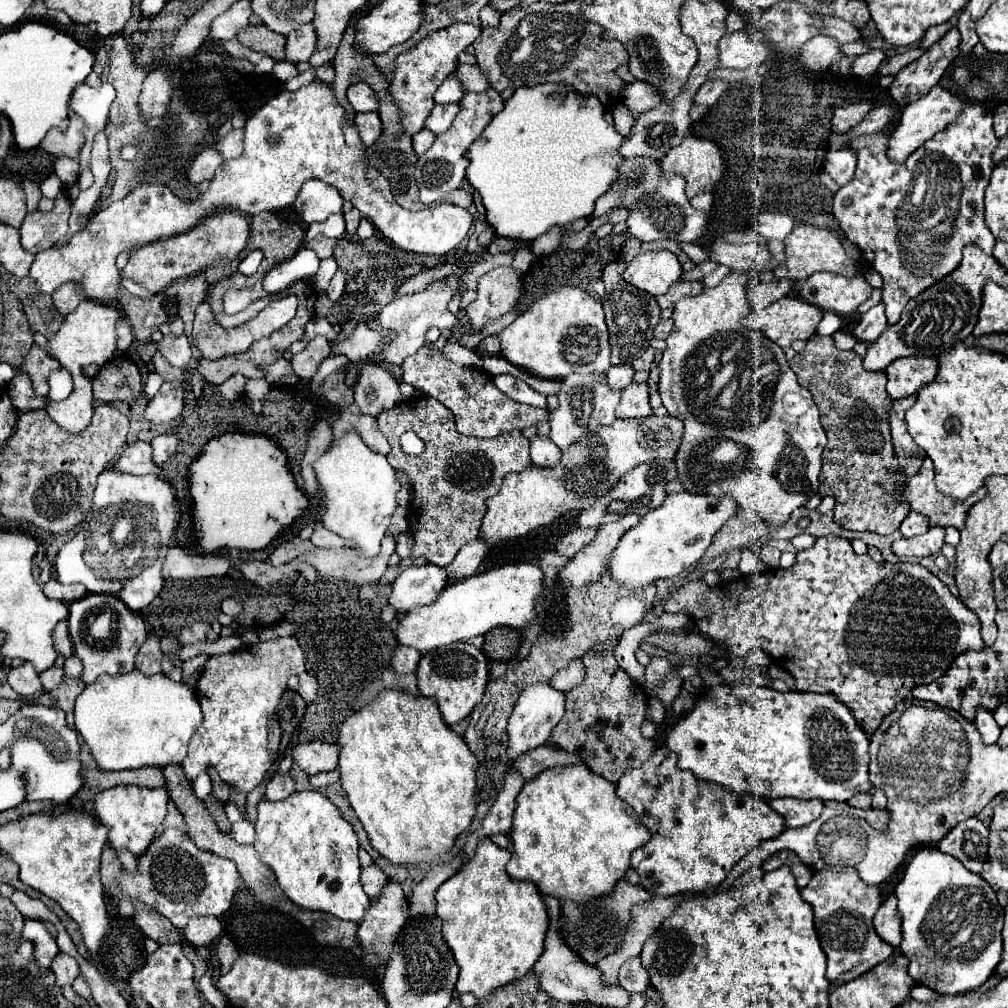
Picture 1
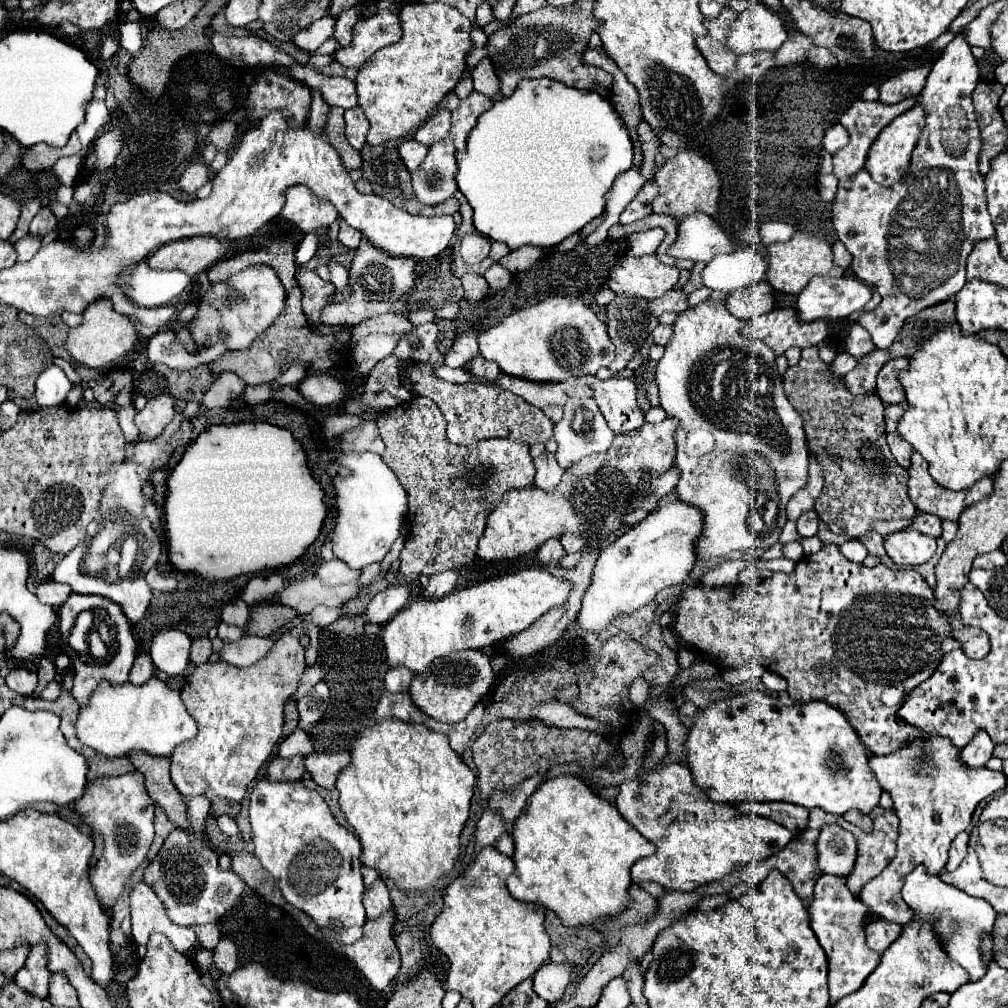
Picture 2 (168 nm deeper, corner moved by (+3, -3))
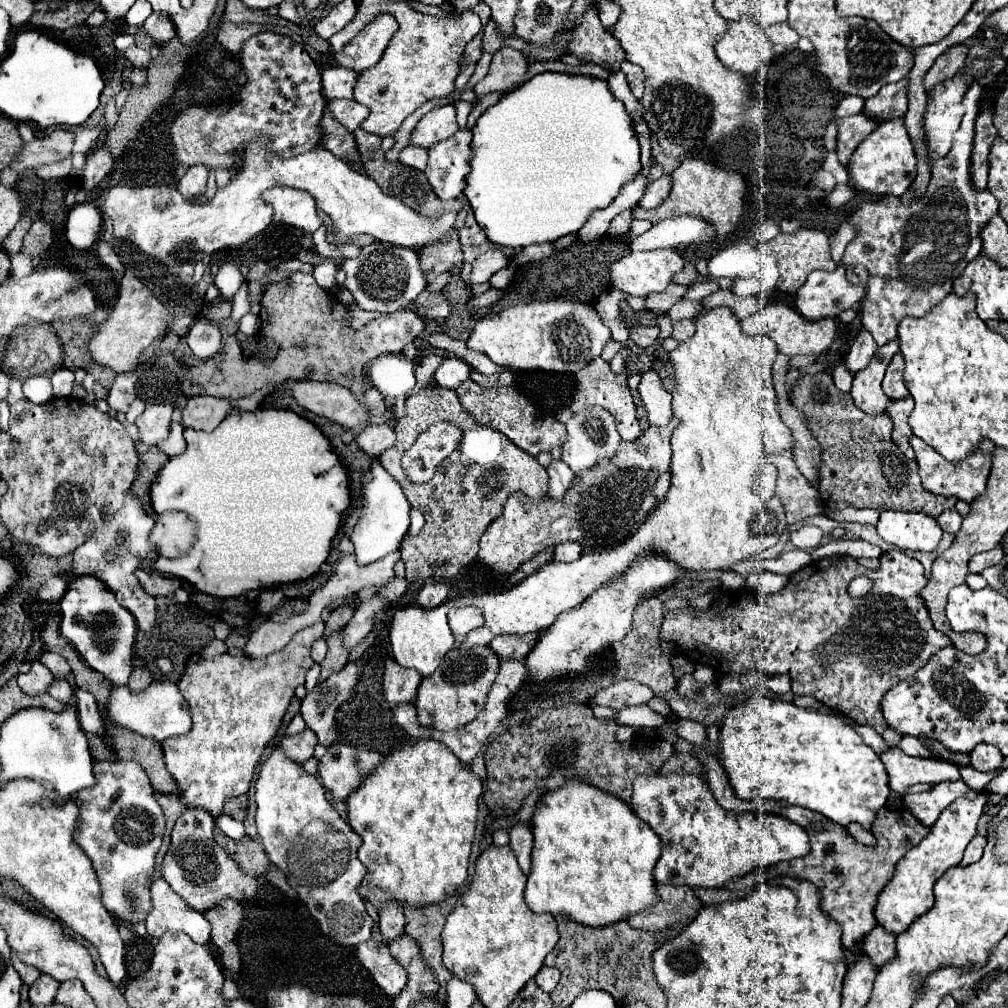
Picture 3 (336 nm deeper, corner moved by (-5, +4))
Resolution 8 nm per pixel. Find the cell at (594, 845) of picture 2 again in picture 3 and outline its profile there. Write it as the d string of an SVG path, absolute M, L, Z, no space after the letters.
M582 780L570 782L554 792L546 792L538 800L532 816L532 834L532 870L524 890L526 904L532 912L562 914L584 926L608 926L626 920L660 900L652 876L656 860L660 858L660 838L620 798L600 792L600 788L594 788L592 784L582 784Z

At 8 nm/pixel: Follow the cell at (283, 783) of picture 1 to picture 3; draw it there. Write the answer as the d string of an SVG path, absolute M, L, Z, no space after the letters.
M306 728L306 730L302 730L300 734L296 734L296 736L286 736L284 740L282 740L282 750L292 758L292 760L298 760L300 764L302 762L306 762L308 758L312 758L312 752L314 752L314 746L318 744L318 740L316 740L316 734L310 730L310 728Z

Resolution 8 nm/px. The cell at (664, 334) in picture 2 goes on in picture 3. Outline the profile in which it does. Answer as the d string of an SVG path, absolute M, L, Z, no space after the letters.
M680 320L674 324L674 332L672 332L672 338L682 342L682 340L688 340L692 334L696 332L696 324L694 320Z

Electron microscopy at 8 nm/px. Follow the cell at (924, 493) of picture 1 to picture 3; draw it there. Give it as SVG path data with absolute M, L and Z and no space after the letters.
M910 436L910 444L916 452L916 462L920 466L920 476L922 476L922 484L926 490L930 490L932 494L940 494L940 496L958 496L960 500L972 502L976 496L980 496L986 488L986 480L990 474L990 456L992 450L974 450L966 460L960 462L948 462L944 460L932 446L924 444L920 438Z

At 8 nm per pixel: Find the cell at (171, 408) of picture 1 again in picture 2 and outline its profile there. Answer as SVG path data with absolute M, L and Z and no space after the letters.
M162 393L158 397L148 399L146 407L136 413L136 427L140 435L146 439L156 439L164 427L172 421L174 415L174 399L168 393Z

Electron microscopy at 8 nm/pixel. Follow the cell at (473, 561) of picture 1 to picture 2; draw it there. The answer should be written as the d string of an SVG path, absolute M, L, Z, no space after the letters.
M450 569L450 571L442 571L442 573L438 573L438 575L432 575L432 577L426 581L424 597L440 599L440 597L448 595L448 593L456 587L458 577L460 577L460 573L458 573L456 569Z

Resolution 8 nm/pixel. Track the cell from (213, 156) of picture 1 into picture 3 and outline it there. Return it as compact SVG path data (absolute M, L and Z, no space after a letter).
M194 166L188 168L188 172L180 178L176 188L186 200L192 200L206 192L206 178L208 178L208 170L204 166Z

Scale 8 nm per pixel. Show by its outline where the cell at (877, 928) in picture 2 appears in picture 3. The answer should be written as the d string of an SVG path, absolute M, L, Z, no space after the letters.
M878 926L870 936L866 936L862 950L876 968L882 968L896 956L896 936L890 936L882 926Z

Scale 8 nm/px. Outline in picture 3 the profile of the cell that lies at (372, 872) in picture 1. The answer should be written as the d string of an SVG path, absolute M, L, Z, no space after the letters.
M390 904L390 908L382 908L380 912L380 932L384 936L384 942L390 944L394 938L404 934L404 914L398 904Z

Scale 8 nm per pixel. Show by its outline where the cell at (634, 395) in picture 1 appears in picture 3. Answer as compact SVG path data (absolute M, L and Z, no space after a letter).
M596 356L586 368L582 368L576 376L576 382L578 382L578 388L574 392L574 398L572 398L572 404L570 404L570 410L576 414L576 412L582 412L590 406L602 406L604 410L608 410L614 420L616 420L616 430L618 434L622 436L622 440L626 442L632 442L636 440L640 434L642 434L642 428L640 428L640 422L636 418L636 406L632 402L632 394L630 394L630 388L626 384L628 376L626 374L614 374L608 366L608 362L604 362L600 356Z

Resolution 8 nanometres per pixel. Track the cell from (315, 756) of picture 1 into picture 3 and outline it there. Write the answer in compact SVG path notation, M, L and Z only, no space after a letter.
M334 744L320 758L318 772L332 798L344 802L350 792L356 790L382 762L384 756L376 750L360 750L350 744Z

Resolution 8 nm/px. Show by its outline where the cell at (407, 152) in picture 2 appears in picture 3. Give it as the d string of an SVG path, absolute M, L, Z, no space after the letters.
M406 146L400 152L400 164L408 166L408 168L416 168L416 170L424 170L426 162L428 162L428 152L422 148L414 148L414 146Z

